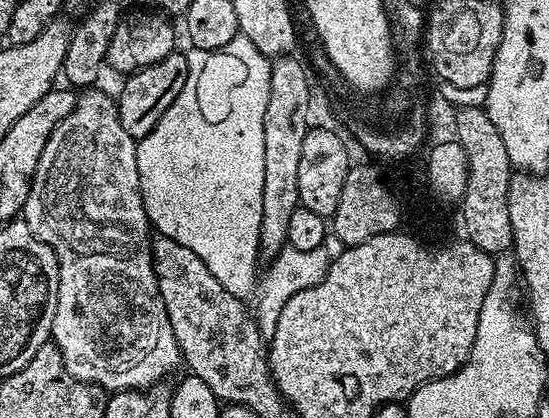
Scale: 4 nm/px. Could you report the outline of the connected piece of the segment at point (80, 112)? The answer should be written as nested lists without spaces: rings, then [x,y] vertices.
[[[88,88],[77,97],[74,108],[66,120],[62,120],[50,132],[50,140],[46,140],[46,148],[42,148],[42,156],[38,156],[38,168],[32,177],[30,192],[26,196],[26,204],[22,211],[22,220],[54,252],[58,260],[58,308],[54,312],[51,341],[62,352],[62,360],[70,372],[83,382],[91,382],[105,392],[118,390],[146,390],[165,381],[164,377],[177,365],[181,365],[180,346],[176,343],[174,328],[170,328],[170,316],[166,312],[166,304],[162,304],[162,296],[158,292],[158,280],[154,276],[152,263],[153,231],[146,216],[146,208],[140,191],[138,180],[138,156],[136,155],[137,139],[122,128],[122,120],[118,116],[117,99],[112,98],[101,88]]]

